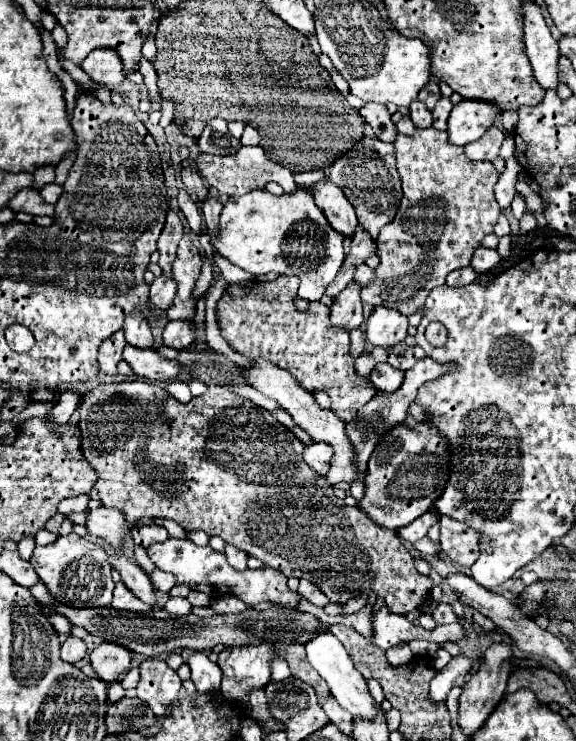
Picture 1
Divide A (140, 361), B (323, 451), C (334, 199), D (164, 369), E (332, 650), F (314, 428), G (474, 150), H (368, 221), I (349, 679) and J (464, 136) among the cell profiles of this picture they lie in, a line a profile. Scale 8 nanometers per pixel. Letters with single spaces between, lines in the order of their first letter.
A D
B
C
E I
F
G
H
J

